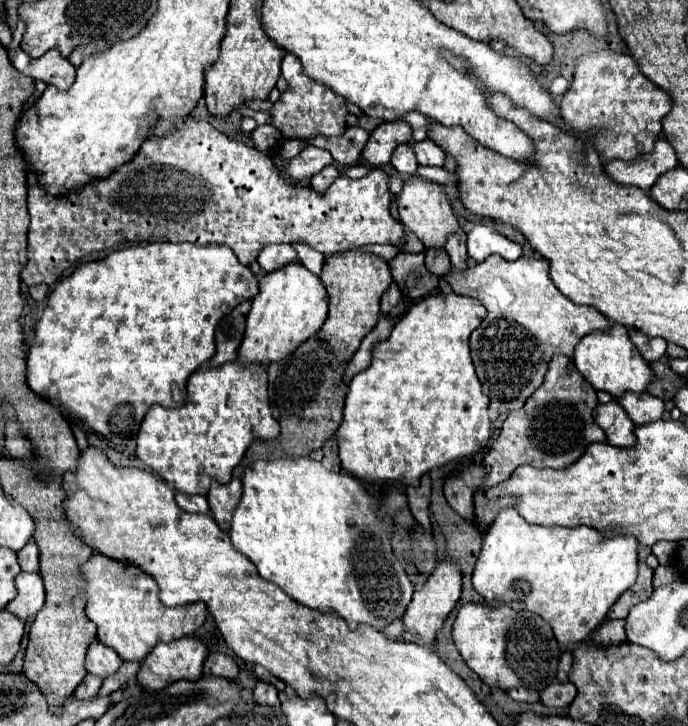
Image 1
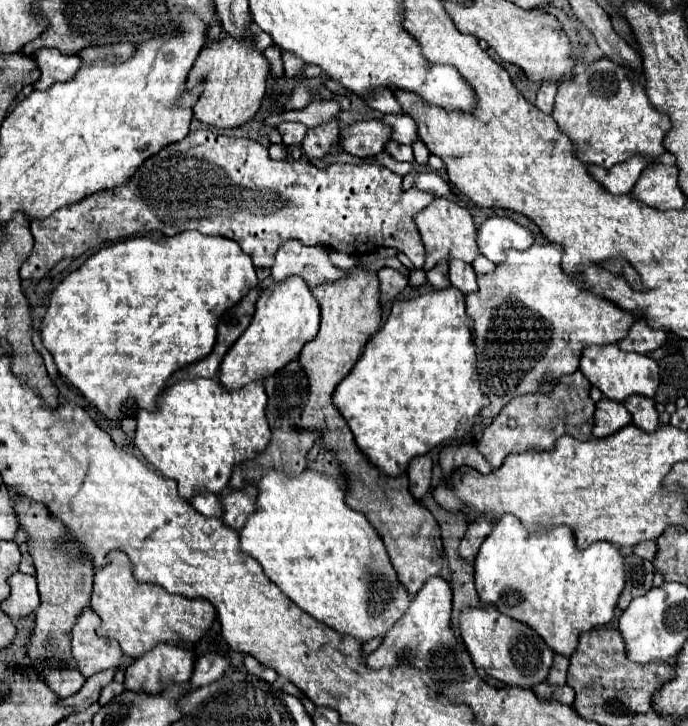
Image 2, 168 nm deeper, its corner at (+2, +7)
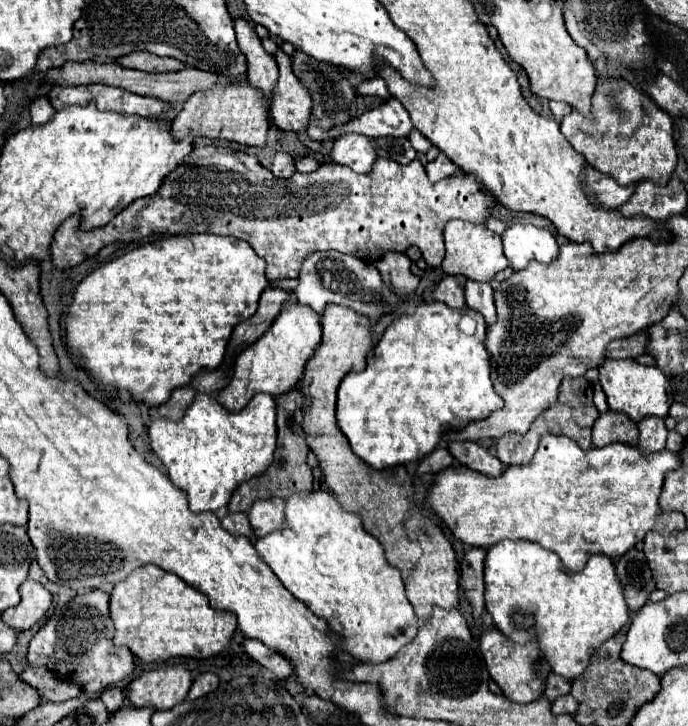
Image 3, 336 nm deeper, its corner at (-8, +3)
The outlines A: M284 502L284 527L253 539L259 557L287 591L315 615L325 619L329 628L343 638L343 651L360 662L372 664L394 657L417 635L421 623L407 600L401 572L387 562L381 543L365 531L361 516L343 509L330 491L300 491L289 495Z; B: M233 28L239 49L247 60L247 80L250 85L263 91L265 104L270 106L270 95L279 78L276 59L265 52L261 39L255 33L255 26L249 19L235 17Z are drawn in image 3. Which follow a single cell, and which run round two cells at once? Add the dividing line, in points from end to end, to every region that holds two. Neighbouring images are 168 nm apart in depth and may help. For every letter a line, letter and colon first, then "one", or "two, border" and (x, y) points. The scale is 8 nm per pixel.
A: one
B: one

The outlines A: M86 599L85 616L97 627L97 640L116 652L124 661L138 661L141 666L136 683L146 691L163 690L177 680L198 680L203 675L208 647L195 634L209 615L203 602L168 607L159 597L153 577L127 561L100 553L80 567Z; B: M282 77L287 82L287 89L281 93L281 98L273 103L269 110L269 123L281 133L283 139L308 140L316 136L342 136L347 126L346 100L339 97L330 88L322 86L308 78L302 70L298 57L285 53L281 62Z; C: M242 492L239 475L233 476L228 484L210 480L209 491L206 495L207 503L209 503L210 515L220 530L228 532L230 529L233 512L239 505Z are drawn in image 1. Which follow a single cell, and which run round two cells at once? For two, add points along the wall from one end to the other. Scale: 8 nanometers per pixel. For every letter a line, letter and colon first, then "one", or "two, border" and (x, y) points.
A: two, border (194, 635), (184, 635), (170, 641), (157, 643), (141, 662)
B: one
C: one

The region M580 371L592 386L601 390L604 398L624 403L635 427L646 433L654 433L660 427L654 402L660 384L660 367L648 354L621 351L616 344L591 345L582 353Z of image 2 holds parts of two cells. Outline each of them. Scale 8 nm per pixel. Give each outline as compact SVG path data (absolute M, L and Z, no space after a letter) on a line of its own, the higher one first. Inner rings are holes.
M616 344L586 347L581 356L580 371L592 386L595 385L601 390L604 398L621 403L633 395L641 395L654 400L660 384L658 362L648 354L621 351Z
M633 395L624 401L632 418L632 424L646 433L654 433L660 427L656 402L641 395Z

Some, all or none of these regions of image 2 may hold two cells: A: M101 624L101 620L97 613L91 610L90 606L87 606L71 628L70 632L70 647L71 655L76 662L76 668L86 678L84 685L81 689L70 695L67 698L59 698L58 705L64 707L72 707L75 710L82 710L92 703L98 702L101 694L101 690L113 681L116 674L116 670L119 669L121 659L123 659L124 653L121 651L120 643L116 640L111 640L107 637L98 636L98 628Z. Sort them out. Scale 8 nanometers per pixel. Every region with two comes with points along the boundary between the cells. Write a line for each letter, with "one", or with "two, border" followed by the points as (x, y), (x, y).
A: two, border (116, 669), (114, 667), (100, 670), (86, 678)

